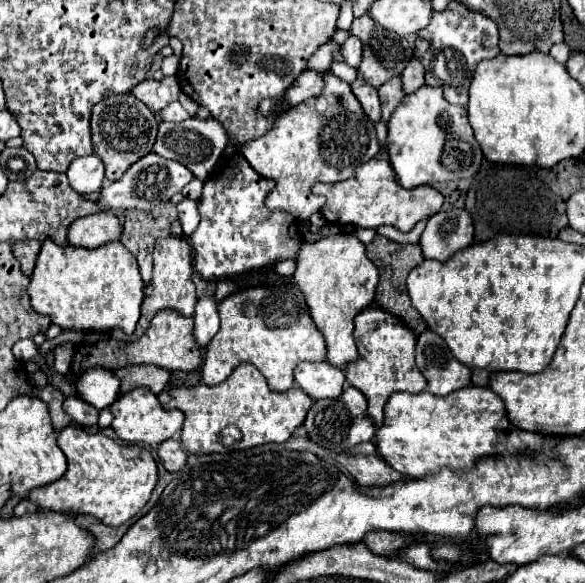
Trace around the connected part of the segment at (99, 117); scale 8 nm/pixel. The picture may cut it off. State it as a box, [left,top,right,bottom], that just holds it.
[91,92,157,182]

